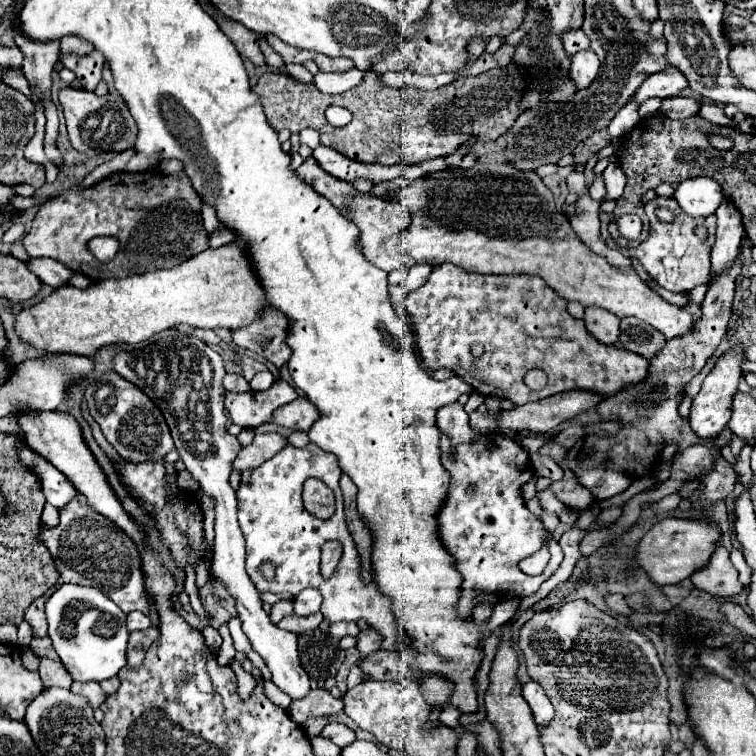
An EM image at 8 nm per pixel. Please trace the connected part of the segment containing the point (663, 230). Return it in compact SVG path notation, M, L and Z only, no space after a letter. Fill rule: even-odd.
M655 196L651 202L645 204L645 212L649 218L649 238L645 242L641 242L637 248L633 248L633 256L639 258L639 262L643 264L643 268L647 270L647 274L665 290L675 292L675 294L689 294L695 286L707 284L709 276L711 276L711 262L709 262L709 250L711 250L711 242L715 240L715 216L707 216L705 220L697 220L691 216L683 216L679 214L679 204L675 198L665 198L665 196ZM667 206L677 214L677 220L671 224L661 224L655 216L655 210ZM705 222L709 238L707 240L699 240L693 234L695 224Z

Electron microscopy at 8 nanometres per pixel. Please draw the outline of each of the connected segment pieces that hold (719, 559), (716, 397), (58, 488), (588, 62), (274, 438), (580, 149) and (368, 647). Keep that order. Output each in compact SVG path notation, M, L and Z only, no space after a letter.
M721 546L711 556L709 566L691 576L691 582L699 590L705 590L711 596L723 598L723 600L733 598L739 592L743 592L743 584L737 578L737 570L729 560L729 550Z
M735 348L729 350L725 356L721 356L715 364L715 368L707 374L707 378L703 380L703 386L699 390L699 394L693 398L691 404L691 414L689 414L689 424L691 430L699 436L699 438L715 438L717 434L721 434L721 430L727 426L729 418L731 418L731 398L737 392L737 384L741 374L741 362L745 360L743 356L743 348Z
M27 446L19 448L19 458L31 472L39 476L47 502L57 510L63 510L77 496L75 486L55 466L51 466L45 458L35 454Z
M591 49L581 50L572 57L571 80L575 82L577 90L587 88L595 80L600 66L601 63L595 58L595 54L591 54Z
M259 432L255 434L253 442L245 448L241 448L237 460L233 462L233 468L237 468L239 472L249 470L249 468L257 468L263 462L267 462L269 458L273 458L279 450L283 450L287 446L287 438L281 434L273 434L273 432Z
M597 130L595 134L591 134L587 140L583 140L575 150L573 150L573 156L575 156L575 162L585 166L587 160L599 150L599 148L605 148L605 144L611 144L613 142L613 136L605 130Z
M371 626L361 630L357 636L357 650L359 650L359 660L365 658L367 654L381 650L381 634Z

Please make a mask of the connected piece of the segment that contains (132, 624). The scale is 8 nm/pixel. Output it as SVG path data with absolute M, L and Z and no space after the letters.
M131 612L131 614L127 614L127 628L131 632L133 630L145 630L149 626L151 626L151 620L143 612Z

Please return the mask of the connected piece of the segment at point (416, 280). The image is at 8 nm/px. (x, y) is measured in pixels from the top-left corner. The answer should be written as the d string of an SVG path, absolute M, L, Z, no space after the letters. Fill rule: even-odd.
M415 264L409 274L407 274L407 280L405 280L405 288L411 292L411 290L417 290L423 286L423 282L427 282L429 274L431 274L433 266L429 264Z

